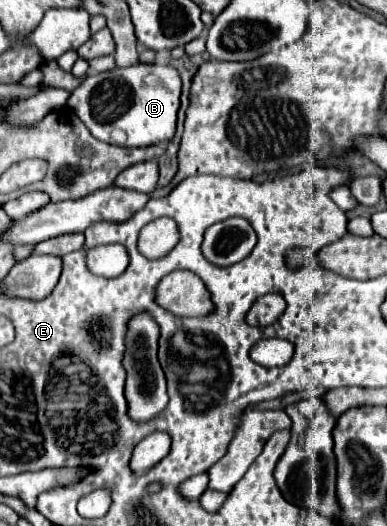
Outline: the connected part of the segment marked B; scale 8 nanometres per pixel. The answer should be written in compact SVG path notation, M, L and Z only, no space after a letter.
M135 64L129 68L89 74L81 86L71 92L67 104L97 140L105 142L105 126L109 124L109 128L117 128L125 134L123 146L145 148L159 142L169 142L173 138L179 94L181 78L177 70L161 64Z

